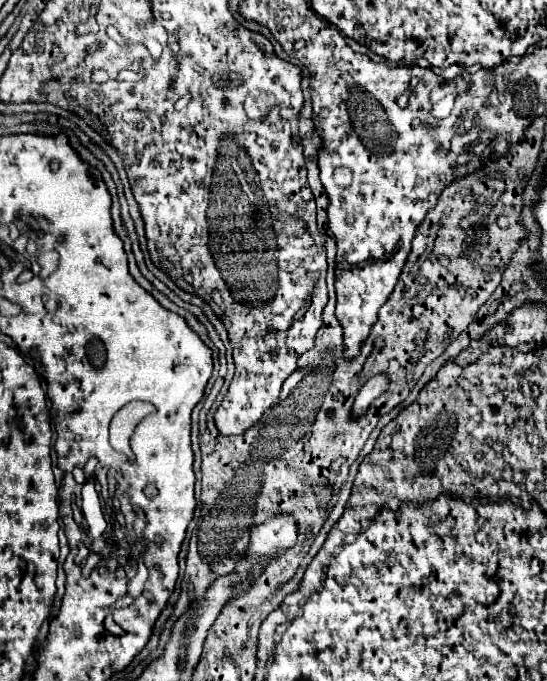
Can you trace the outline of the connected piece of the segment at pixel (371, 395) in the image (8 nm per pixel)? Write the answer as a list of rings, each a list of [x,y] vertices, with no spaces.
[[[379,374],[379,376],[373,376],[357,394],[355,398],[355,414],[363,414],[369,404],[379,396],[383,394],[383,390],[387,388],[387,376],[385,374]]]

